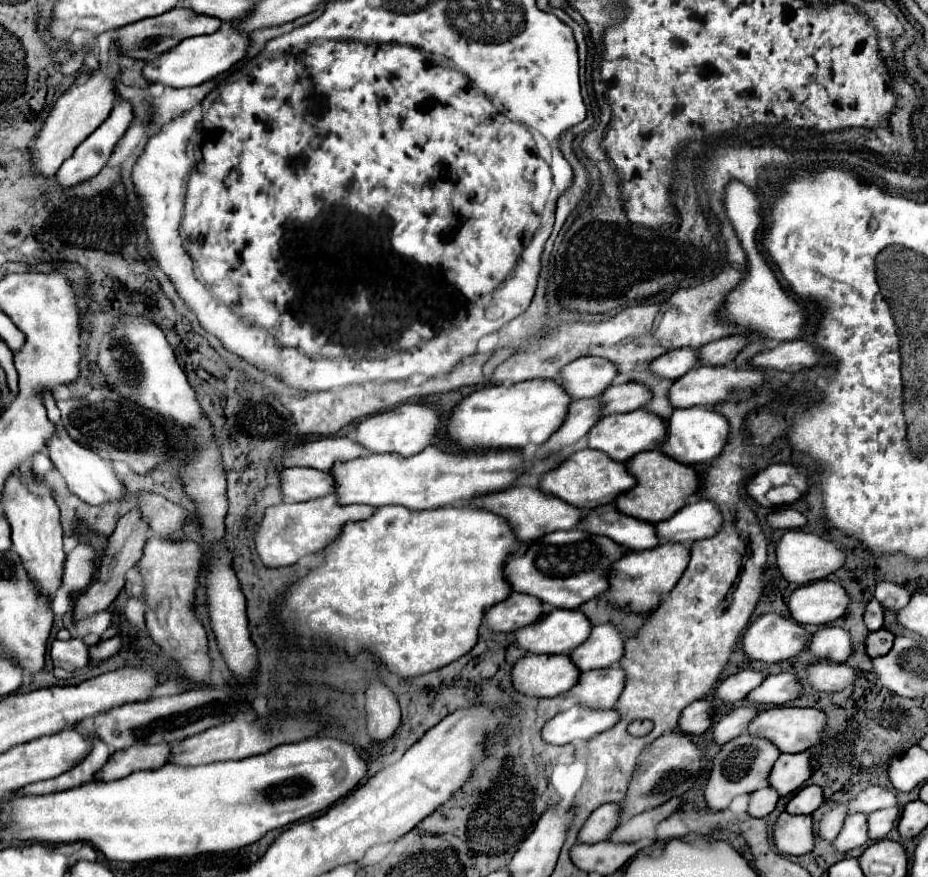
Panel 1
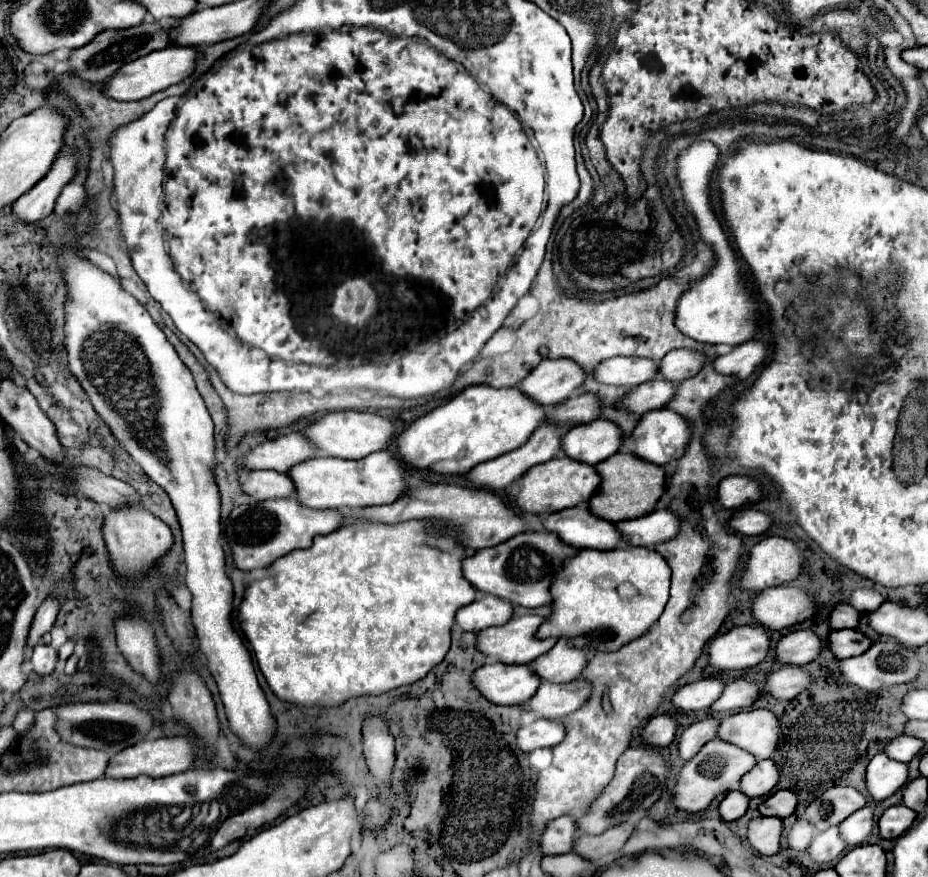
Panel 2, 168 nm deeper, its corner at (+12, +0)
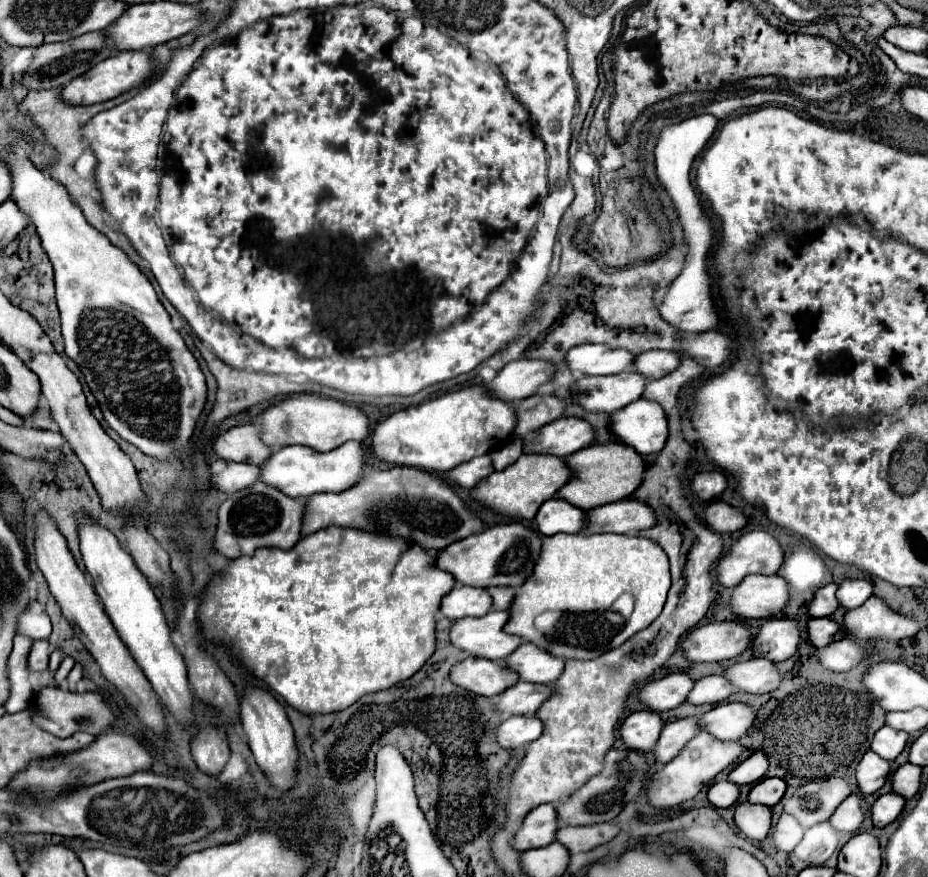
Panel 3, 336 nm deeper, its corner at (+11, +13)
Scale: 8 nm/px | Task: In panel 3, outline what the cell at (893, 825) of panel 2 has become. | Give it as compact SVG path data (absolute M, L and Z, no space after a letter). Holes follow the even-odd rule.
M896 793L880 795L876 799L876 803L872 805L872 823L874 823L874 827L890 825L902 813L904 803L906 801L902 797L898 797Z

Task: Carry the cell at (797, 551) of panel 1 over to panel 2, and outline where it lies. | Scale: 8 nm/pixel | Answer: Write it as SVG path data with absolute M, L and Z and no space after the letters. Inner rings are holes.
M767 536L749 552L747 570L741 578L745 590L765 590L793 582L803 570L803 552L793 540L781 536Z

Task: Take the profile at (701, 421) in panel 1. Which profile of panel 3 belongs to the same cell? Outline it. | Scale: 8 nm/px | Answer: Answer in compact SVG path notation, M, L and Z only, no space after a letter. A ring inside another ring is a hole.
M636 399L612 413L610 429L620 443L630 445L640 455L658 453L668 437L666 413L646 399Z

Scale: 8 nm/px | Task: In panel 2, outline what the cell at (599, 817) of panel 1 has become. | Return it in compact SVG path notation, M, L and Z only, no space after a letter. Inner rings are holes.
M561 816L549 822L545 834L541 836L541 850L543 854L565 854L573 852L575 836L579 828L573 816Z

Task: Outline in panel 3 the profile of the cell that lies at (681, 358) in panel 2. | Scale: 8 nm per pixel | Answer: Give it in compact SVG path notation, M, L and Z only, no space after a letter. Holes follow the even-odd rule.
M646 351L636 355L632 369L648 379L660 379L670 373L670 369L678 367L678 359L680 355L674 351Z

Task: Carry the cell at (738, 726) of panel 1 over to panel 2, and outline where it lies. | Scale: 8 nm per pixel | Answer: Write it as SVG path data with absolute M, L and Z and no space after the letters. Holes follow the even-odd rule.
M705 718L705 720L699 720L695 724L691 724L689 728L685 728L681 740L679 740L679 754L683 760L689 760L693 758L701 746L705 746L705 742L717 738L717 724L719 724L719 718Z

